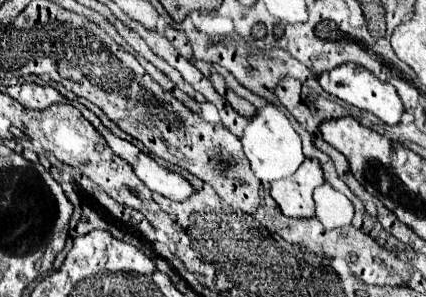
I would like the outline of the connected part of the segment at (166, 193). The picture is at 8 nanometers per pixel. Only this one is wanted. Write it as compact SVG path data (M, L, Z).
M75 101L75 107L81 107L81 113L91 121L91 125L105 137L105 141L109 143L109 147L123 157L133 171L137 173L137 177L155 193L171 199L171 201L185 201L195 193L195 187L181 175L161 167L157 161L153 161L149 155L145 155L143 151L139 151L139 147L135 147L133 143L113 135L95 113L91 113L87 107L83 107L79 101Z

